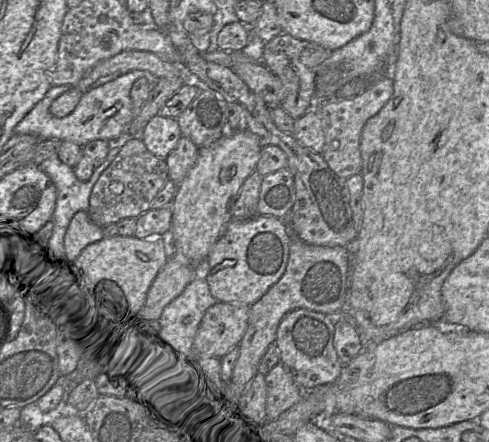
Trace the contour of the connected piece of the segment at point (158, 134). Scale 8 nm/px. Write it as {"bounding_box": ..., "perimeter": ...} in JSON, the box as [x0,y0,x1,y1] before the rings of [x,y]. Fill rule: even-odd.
{"bounding_box":[140,114,181,160],"perimeter":[[[159,114],[148,121],[140,134],[149,152],[163,160],[175,149],[181,136],[177,119]]]}

